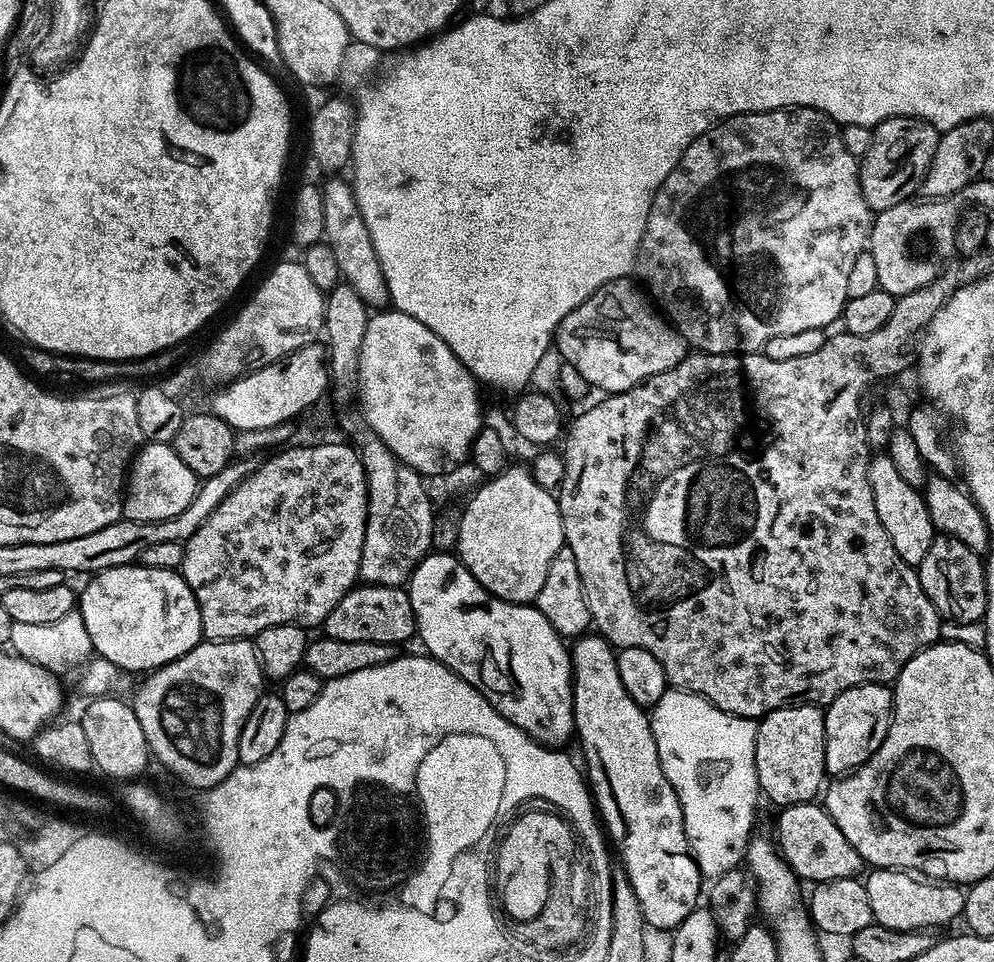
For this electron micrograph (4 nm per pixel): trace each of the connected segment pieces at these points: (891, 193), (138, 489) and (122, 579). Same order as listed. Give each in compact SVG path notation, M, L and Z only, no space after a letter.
M917 116L886 118L872 128L870 150L859 157L858 163L862 194L873 213L911 201L921 191L940 145L940 137L941 133L933 124L919 120Z
M145 443L133 455L128 469L123 519L158 522L162 518L174 518L174 514L182 514L182 510L190 506L190 498L194 498L197 487L198 477L192 473L190 466L186 466L186 462L182 462L182 458L178 458L171 444Z
M137 562L107 568L104 572L95 573L89 580L92 581L85 586L84 593L82 591L79 593L78 611L82 622L86 622L86 634L90 634L90 642L99 659L114 662L114 666L125 673L147 674L154 668L177 660L195 644L201 643L198 602L179 571L147 568Z

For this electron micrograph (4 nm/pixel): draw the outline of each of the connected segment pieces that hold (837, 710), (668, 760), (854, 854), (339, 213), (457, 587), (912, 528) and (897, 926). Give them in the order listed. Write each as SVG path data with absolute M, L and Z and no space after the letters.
M863 684L846 689L827 705L824 712L824 771L829 777L839 778L859 764L865 764L874 750L882 746L888 733L888 723L892 721L892 693L893 689L886 684Z
M679 690L664 691L662 698L652 705L650 712L660 765L680 800L686 834L690 838L696 836L696 816L709 816L708 824L716 835L716 844L712 840L706 841L705 844L696 839L691 841L691 854L699 865L701 877L715 878L722 872L733 871L743 859L744 850L754 830L752 818L756 814L756 799L759 801L762 796L754 758L757 721L747 716L730 714L714 706L705 696Z
M819 803L792 804L788 808L780 808L778 814L780 817L776 820L774 843L784 861L791 866L792 871L801 881L812 880L811 882L816 884L825 884L838 878L856 878L861 875L862 861L858 850L854 850L854 846L850 846L850 842L846 842L846 834L842 834L842 830L838 830L834 820L830 818L830 814Z
M328 178L322 184L326 213L323 243L334 250L334 259L340 267L340 275L345 283L358 290L358 296L369 309L384 310L389 307L388 287L382 266L378 262L378 254L374 250L374 242L370 238L370 230L366 230L366 218L362 218L362 210L358 210L356 195L352 193L351 183L347 179Z
M433 551L425 556L412 571L406 591L414 610L416 636L424 643L423 651L427 655L470 682L502 718L518 726L530 739L557 750L563 749L568 739L573 739L576 723L572 717L572 657L565 641L536 607L511 604L490 594L466 570L459 555L452 552Z
M876 454L868 461L868 481L874 494L874 510L878 510L878 522L882 522L882 530L886 530L886 538L898 550L898 558L907 564L919 566L934 535L932 519L924 505L924 497L910 486L902 474L898 474L894 462L890 462L887 454Z
M878 868L869 873L864 880L864 889L866 898L870 898L870 910L875 923L890 930L937 930L943 924L951 920L959 921L963 917L963 887L947 882L929 882L917 878L911 871L899 868Z

